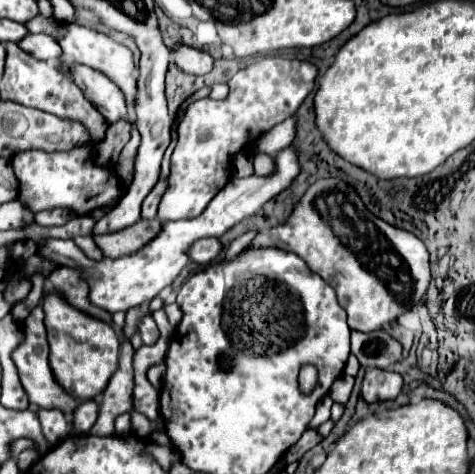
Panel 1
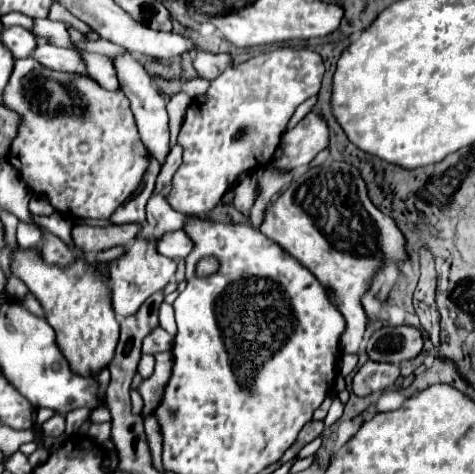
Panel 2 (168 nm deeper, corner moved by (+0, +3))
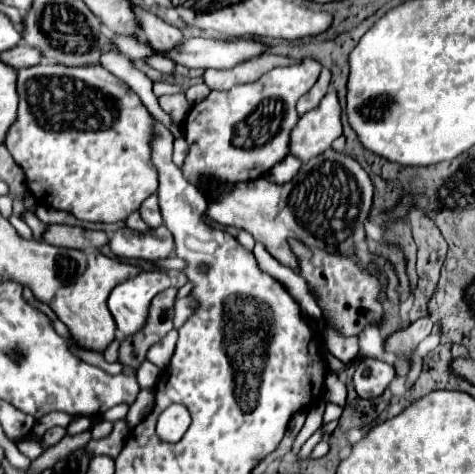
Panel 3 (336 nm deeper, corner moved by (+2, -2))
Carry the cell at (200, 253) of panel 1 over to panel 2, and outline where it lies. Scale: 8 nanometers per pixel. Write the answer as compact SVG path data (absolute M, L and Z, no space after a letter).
M169 232L167 236L163 236L157 244L157 250L167 256L167 258L173 258L173 260L179 260L179 258L187 258L189 252L195 248L193 240L183 232Z

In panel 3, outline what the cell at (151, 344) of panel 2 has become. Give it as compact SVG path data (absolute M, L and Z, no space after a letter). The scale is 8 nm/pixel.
M177 329L169 331L165 339L161 339L157 345L153 345L147 353L147 359L151 363L155 363L157 367L165 369L169 365L169 359L173 355L173 349L175 349L175 343L177 343Z

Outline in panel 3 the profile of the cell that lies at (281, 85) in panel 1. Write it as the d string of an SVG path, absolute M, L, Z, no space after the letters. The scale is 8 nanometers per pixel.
M303 59L299 65L291 67L277 67L265 73L255 83L247 85L237 85L229 91L211 91L211 95L195 103L191 109L187 121L185 121L185 139L189 141L189 155L181 167L183 175L193 181L193 185L201 191L205 187L201 185L203 179L213 179L213 181L223 181L223 183L237 183L237 181L249 181L263 177L275 163L283 161L289 155L289 137L291 129L297 125L299 115L297 115L297 101L303 97L317 81L321 73L321 65L313 59Z

